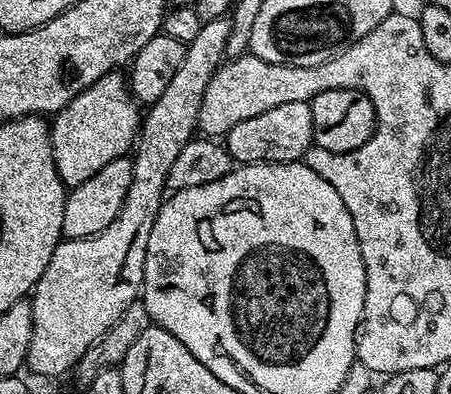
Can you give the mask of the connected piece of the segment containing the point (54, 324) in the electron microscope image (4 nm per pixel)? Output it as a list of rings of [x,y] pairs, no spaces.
[[[228,17],[210,22],[202,22],[199,36],[191,40],[185,48],[183,64],[179,64],[179,72],[167,84],[163,96],[155,100],[144,111],[139,127],[139,137],[132,151],[133,179],[131,188],[125,197],[123,208],[119,208],[119,216],[107,224],[103,232],[90,238],[70,238],[62,240],[55,248],[43,276],[39,276],[36,286],[31,291],[31,342],[25,357],[25,366],[33,374],[42,374],[45,378],[57,378],[74,369],[77,361],[127,312],[132,302],[138,301],[143,284],[143,268],[147,260],[147,236],[151,236],[151,228],[155,224],[155,216],[159,216],[161,203],[167,197],[165,177],[171,172],[171,164],[175,164],[179,152],[183,152],[183,144],[187,144],[198,133],[197,113],[201,107],[203,92],[211,76],[226,61],[224,49],[228,42],[228,33],[231,32],[231,22]]]

